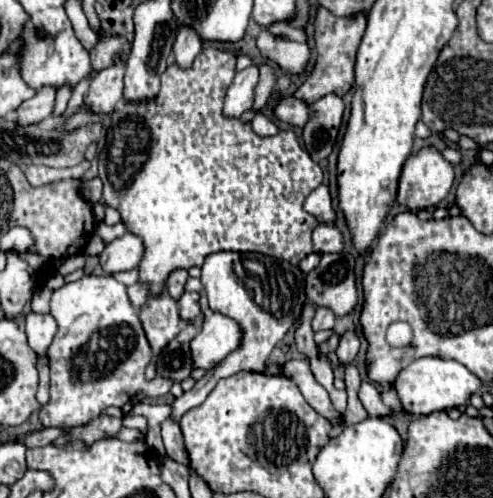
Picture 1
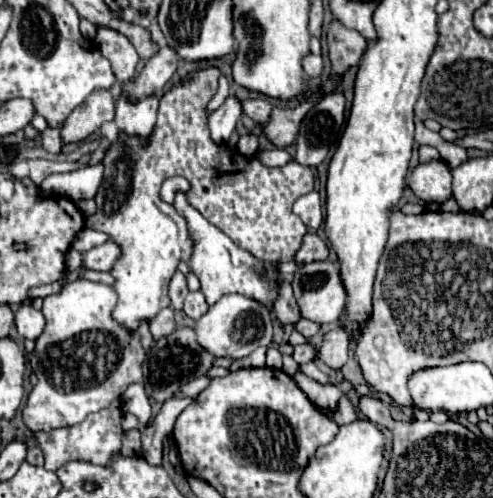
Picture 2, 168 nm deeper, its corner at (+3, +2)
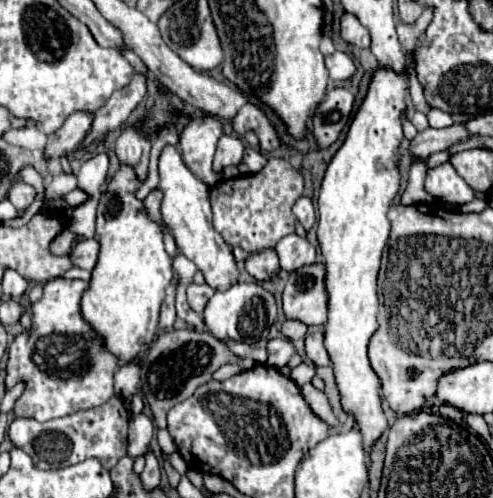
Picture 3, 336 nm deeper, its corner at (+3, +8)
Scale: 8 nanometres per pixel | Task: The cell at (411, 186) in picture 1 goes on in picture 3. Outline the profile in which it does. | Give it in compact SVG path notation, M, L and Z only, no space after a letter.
M450 162L428 170L426 192L448 204L466 204L476 196L476 192L464 182L464 178L452 168Z

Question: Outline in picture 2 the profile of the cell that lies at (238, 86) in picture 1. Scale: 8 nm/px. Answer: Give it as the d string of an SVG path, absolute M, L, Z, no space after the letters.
M230 94L224 100L224 104L218 110L214 110L208 118L212 140L226 144L232 130L236 128L236 122L240 120L240 116L242 116L242 102L234 94Z

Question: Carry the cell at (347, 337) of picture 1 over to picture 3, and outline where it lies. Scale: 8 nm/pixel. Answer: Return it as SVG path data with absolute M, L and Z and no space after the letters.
M310 330L306 334L306 356L316 364L316 366L330 366L328 352L324 348L324 334L322 330Z

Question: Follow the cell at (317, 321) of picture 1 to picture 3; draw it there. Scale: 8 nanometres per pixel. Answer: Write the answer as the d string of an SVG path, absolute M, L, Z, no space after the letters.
M286 320L286 322L282 324L282 328L280 328L282 336L288 338L288 340L292 340L292 342L304 338L304 336L306 336L306 330L308 330L306 324L302 324L302 322L292 322L292 320Z

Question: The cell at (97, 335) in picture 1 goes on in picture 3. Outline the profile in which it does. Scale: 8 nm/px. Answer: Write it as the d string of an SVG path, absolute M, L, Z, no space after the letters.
M54 278L44 284L44 294L38 302L32 304L32 328L30 332L22 332L14 338L14 342L8 348L8 366L6 366L6 390L10 390L14 384L24 382L24 392L14 404L16 416L34 418L38 422L48 422L52 418L68 416L78 410L88 410L94 406L104 404L114 396L114 372L118 370L116 358L104 350L100 336L84 322L80 314L80 298L82 292L88 288L88 282L84 280L66 280L66 278Z

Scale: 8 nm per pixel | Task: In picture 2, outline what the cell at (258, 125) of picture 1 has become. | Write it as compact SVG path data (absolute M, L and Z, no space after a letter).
M248 132L248 134L240 136L240 140L238 140L238 150L240 150L242 154L250 156L250 154L256 152L256 148L258 148L258 136L256 136L254 132Z

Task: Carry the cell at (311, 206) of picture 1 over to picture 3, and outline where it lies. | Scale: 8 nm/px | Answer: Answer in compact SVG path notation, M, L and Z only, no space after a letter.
M300 196L292 210L294 210L294 216L298 218L298 222L304 226L304 230L310 230L310 228L306 228L306 220L308 222L314 220L314 206L306 204L306 196Z

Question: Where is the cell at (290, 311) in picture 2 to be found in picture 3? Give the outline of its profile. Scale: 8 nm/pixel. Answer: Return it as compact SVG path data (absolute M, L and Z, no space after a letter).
M274 248L254 252L246 260L246 272L250 276L254 276L256 280L266 280L266 278L274 276L278 270L280 270L280 264L278 264L278 256L276 256Z

